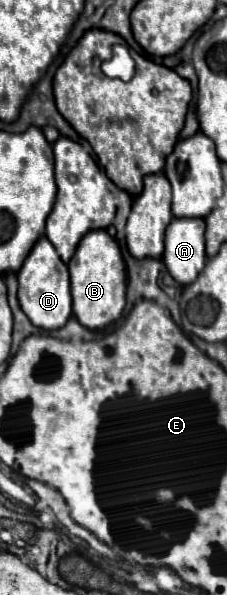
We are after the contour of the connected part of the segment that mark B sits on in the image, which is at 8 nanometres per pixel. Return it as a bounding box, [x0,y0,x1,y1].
[68,229,126,329]

